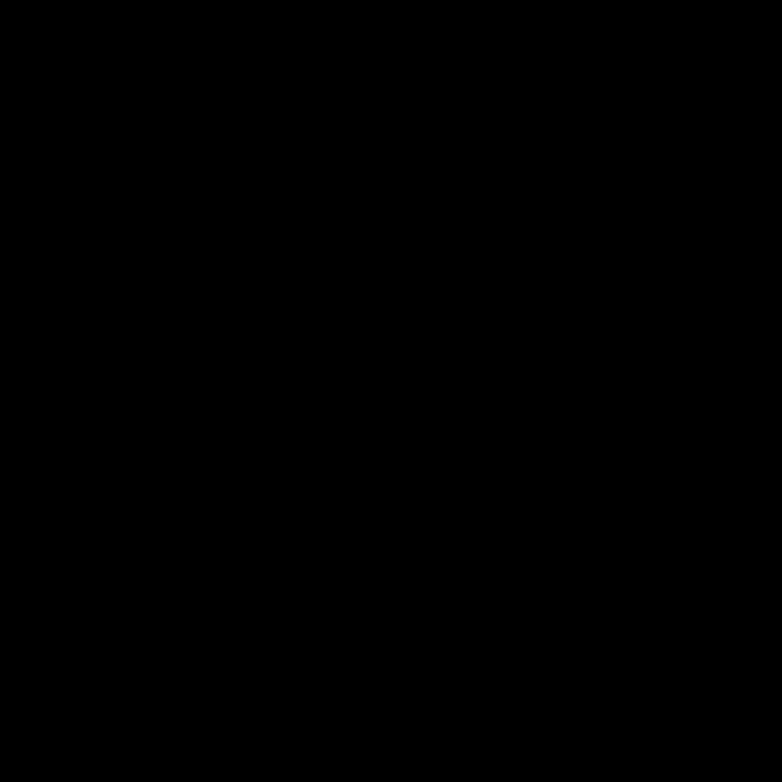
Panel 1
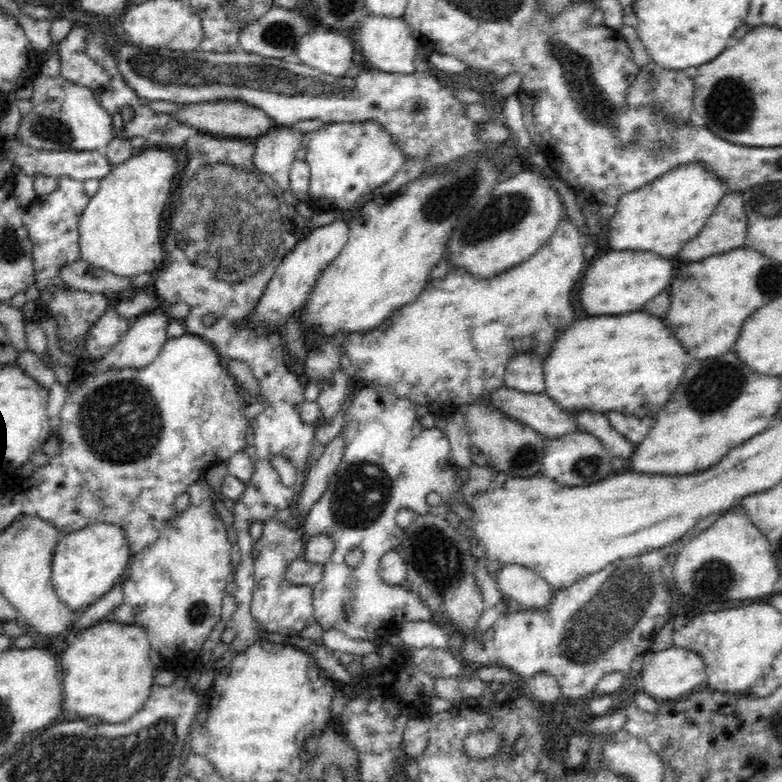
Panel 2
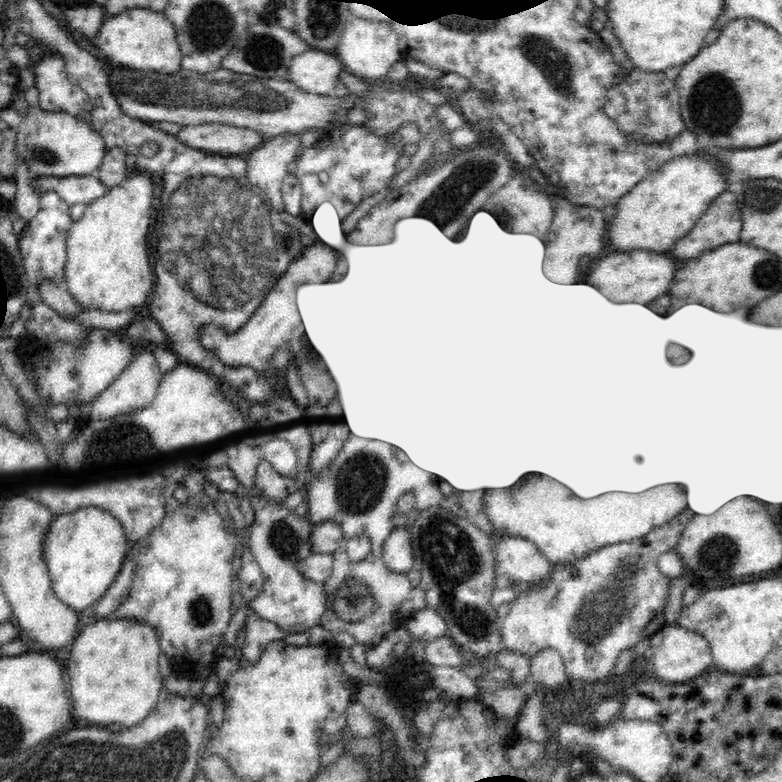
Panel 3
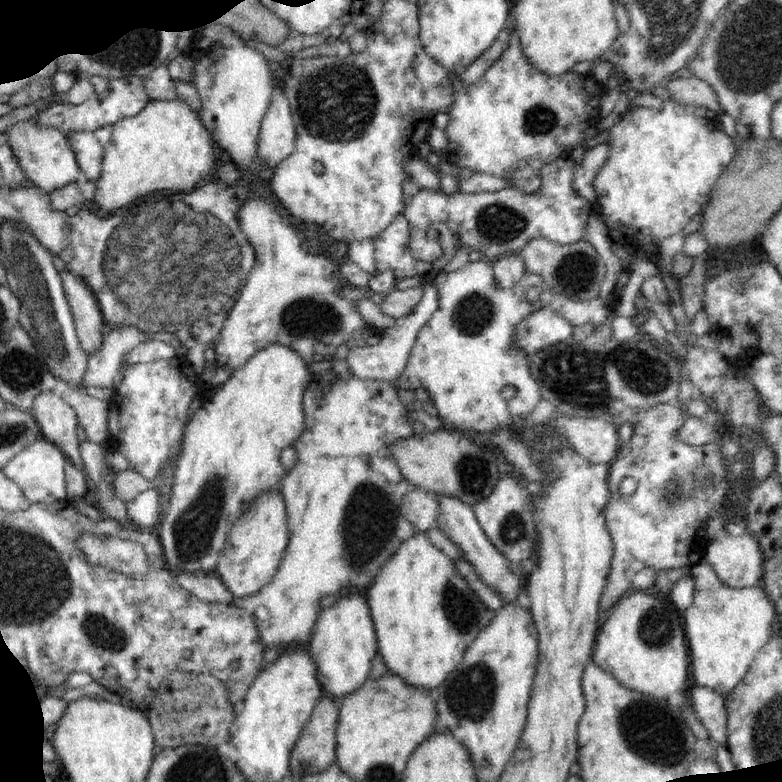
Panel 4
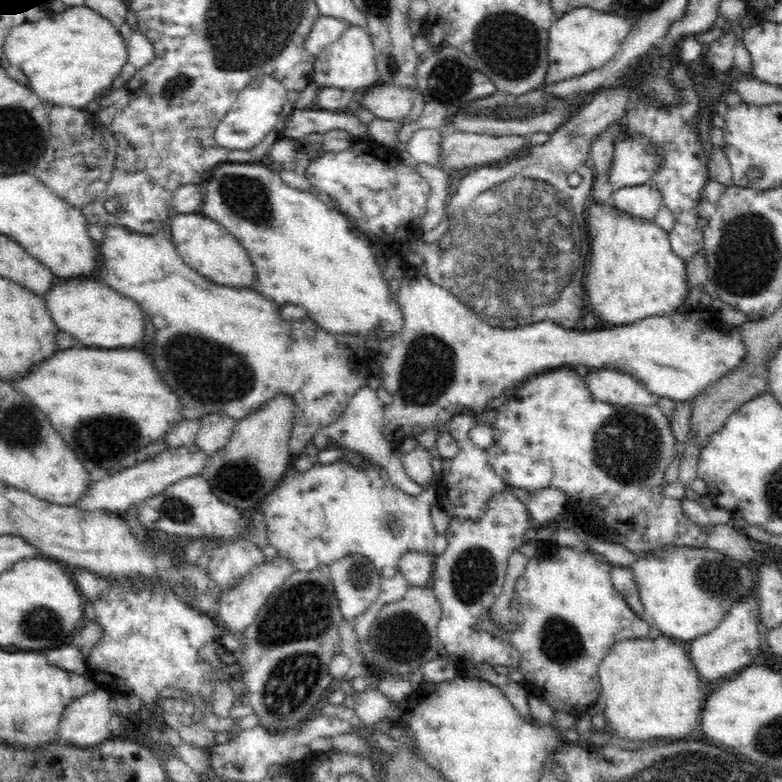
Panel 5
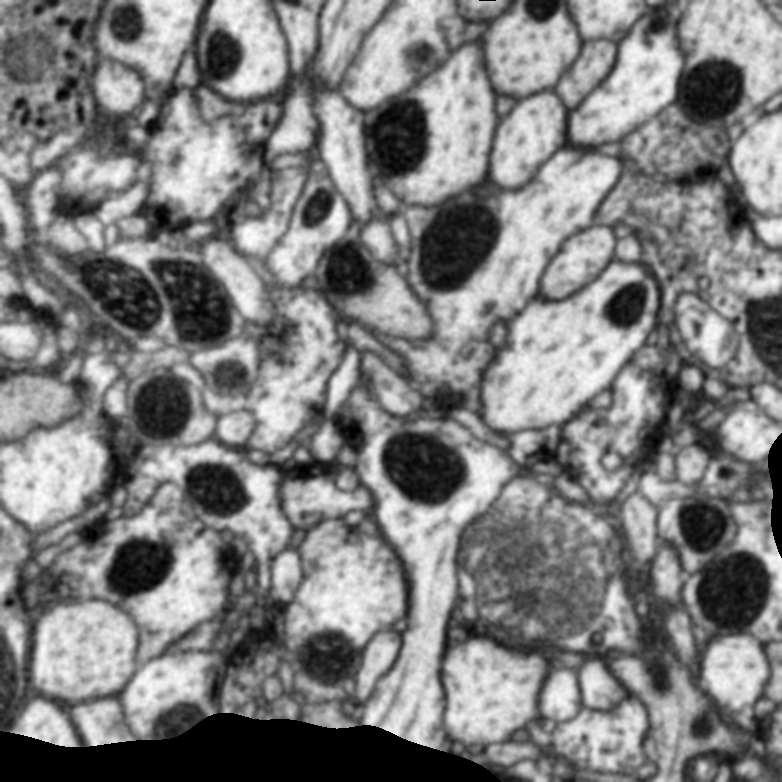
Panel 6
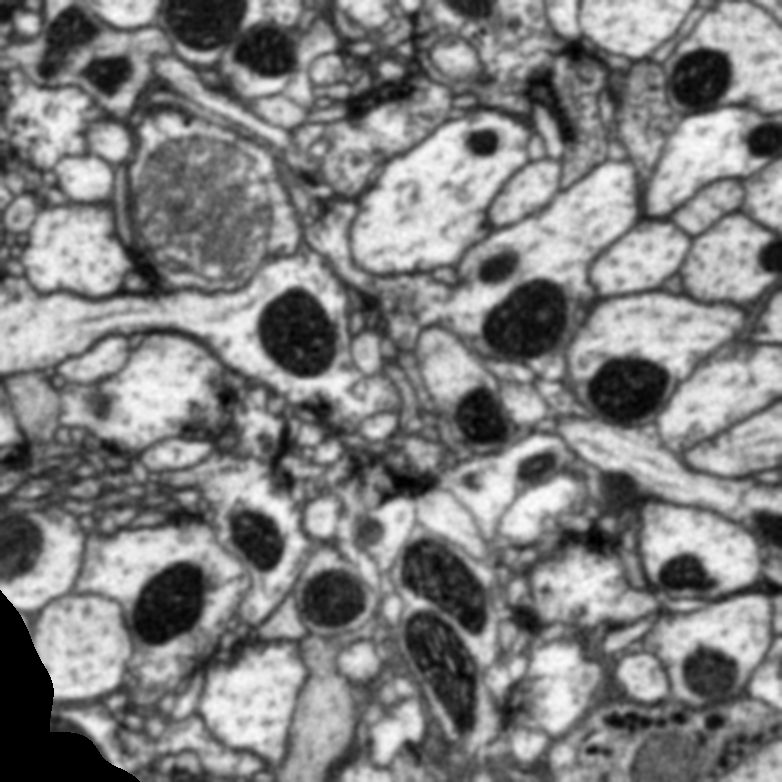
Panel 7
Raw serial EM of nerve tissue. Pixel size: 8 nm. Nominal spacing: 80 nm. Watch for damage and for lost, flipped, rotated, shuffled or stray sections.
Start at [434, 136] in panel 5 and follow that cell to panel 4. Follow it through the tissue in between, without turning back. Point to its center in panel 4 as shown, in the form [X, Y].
[102, 368]

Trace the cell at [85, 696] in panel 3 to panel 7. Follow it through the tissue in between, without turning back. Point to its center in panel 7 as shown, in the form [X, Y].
[80, 647]

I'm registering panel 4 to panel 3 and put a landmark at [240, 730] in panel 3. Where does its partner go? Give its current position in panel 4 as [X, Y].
[660, 121]

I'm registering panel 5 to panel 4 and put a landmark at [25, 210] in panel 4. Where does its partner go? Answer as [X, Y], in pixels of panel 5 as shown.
[604, 121]

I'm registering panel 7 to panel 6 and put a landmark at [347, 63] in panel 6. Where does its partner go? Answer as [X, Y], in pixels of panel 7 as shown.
[692, 449]

